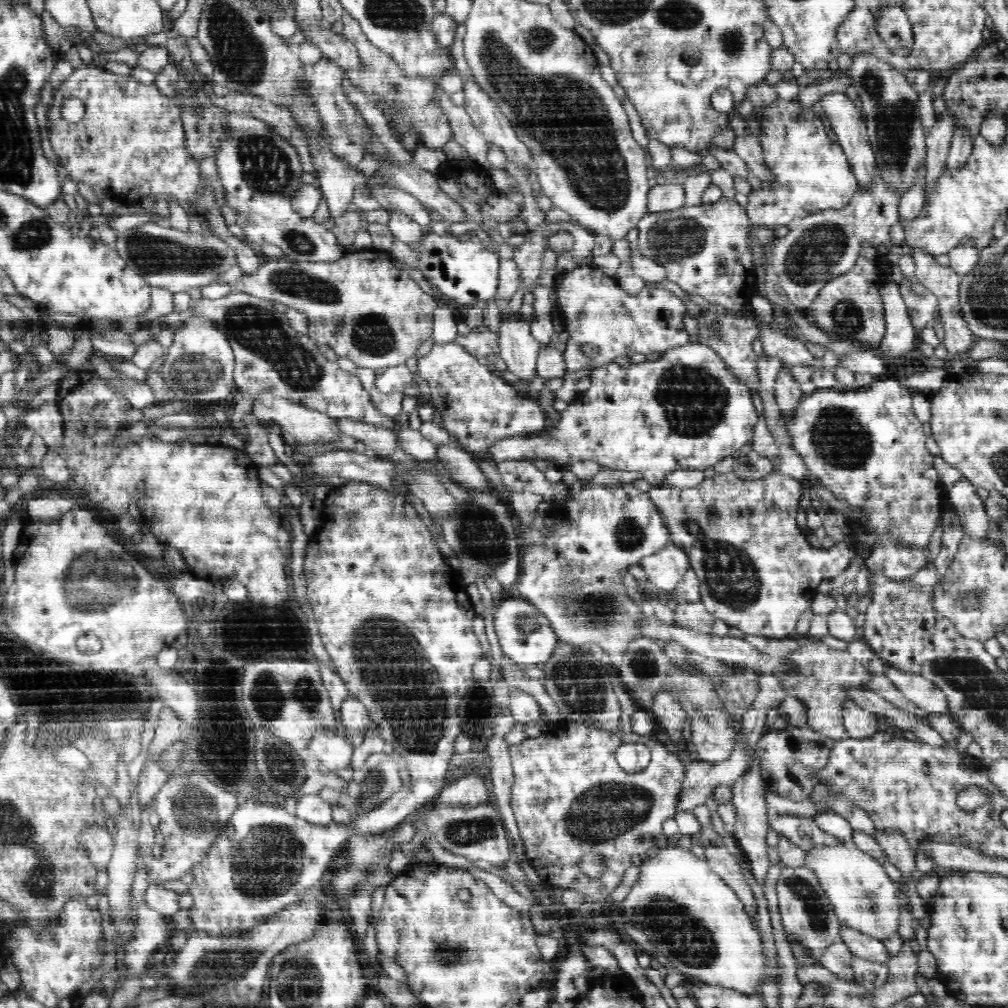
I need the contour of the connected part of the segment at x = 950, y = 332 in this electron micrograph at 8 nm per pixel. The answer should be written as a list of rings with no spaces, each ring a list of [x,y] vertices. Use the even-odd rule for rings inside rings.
[[[918,248],[912,250],[912,258],[915,262],[914,278],[918,279],[922,285],[932,291],[938,300],[938,318],[944,324],[945,330],[943,344],[947,348],[950,358],[965,354],[972,348],[974,340],[972,340],[972,332],[963,318],[959,305],[959,288],[962,282],[962,276],[955,273],[950,266],[941,266],[935,260],[934,256],[931,256],[928,252],[919,251]]]

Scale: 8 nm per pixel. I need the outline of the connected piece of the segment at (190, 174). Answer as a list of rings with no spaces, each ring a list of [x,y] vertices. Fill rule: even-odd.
[[[93,64],[81,66],[79,68],[75,68],[74,72],[66,78],[61,85],[58,85],[53,90],[53,98],[52,102],[49,104],[49,111],[47,112],[47,131],[48,131],[48,140],[50,140],[50,144],[52,146],[52,150],[56,153],[60,164],[53,164],[54,168],[58,170],[58,177],[61,178],[62,182],[70,179],[70,181],[74,181],[76,185],[79,182],[82,184],[92,187],[98,186],[98,188],[102,189],[103,195],[110,195],[112,198],[119,201],[124,205],[139,205],[145,197],[153,196],[158,204],[159,202],[168,202],[171,204],[179,204],[182,206],[184,211],[187,214],[191,212],[196,212],[196,203],[198,201],[198,192],[201,189],[201,173],[198,165],[198,161],[194,159],[192,155],[186,149],[186,135],[184,135],[184,123],[182,122],[182,117],[180,116],[180,108],[176,105],[176,102],[163,94],[160,94],[154,86],[146,85],[136,81],[131,75],[118,75],[114,74],[111,71],[106,70],[105,68],[95,67]],[[68,98],[78,98],[84,103],[85,113],[84,118],[80,120],[80,122],[68,122],[64,120],[64,117],[61,115],[62,106],[64,106],[64,102],[68,100]]]

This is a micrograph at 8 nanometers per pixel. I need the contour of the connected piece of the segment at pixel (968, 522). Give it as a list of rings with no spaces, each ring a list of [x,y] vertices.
[[[964,477],[945,493],[945,498],[955,510],[955,514],[960,516],[961,527],[965,534],[977,536],[978,540],[982,540],[982,536],[988,534],[989,517],[972,482]]]

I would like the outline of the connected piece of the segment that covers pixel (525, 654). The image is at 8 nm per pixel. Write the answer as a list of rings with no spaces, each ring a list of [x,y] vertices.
[[[503,595],[498,610],[493,614],[493,622],[502,652],[519,666],[528,664],[540,666],[548,662],[554,650],[557,650],[558,637],[550,621],[542,611],[530,604],[530,601],[522,600],[518,596]]]

